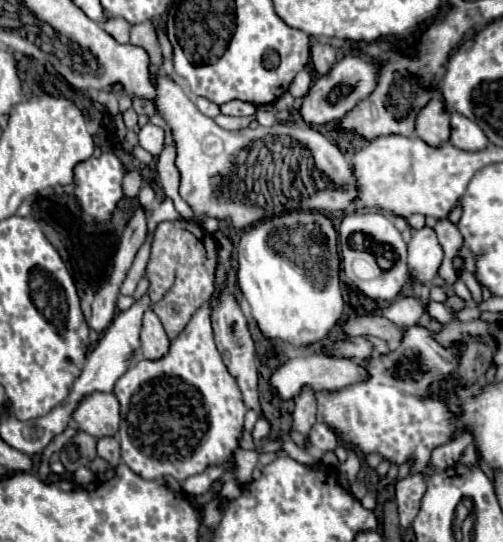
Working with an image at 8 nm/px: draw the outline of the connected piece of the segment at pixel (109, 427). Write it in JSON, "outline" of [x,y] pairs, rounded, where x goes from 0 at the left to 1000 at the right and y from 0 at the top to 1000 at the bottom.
{"outline":[[[185,723],[153,756],[145,775],[157,793],[185,801],[189,808],[233,804],[237,793],[237,742],[217,723]]]}

